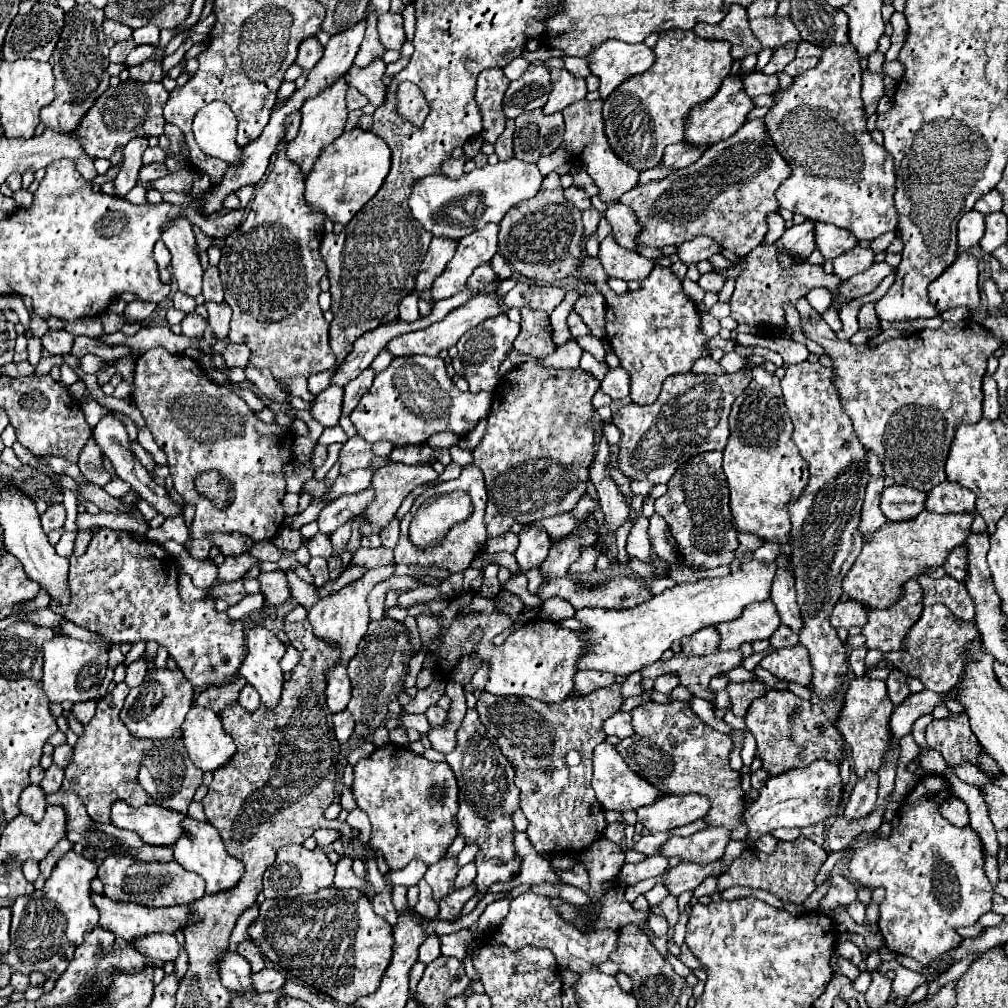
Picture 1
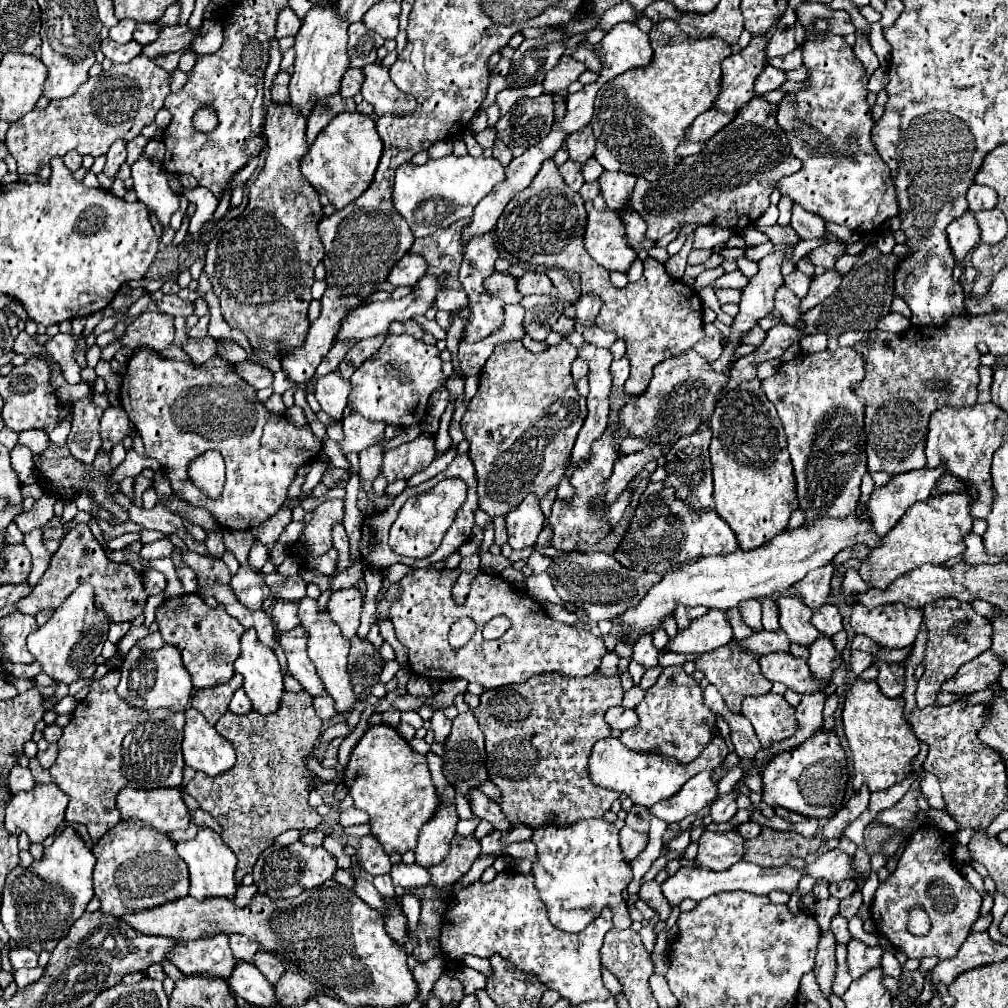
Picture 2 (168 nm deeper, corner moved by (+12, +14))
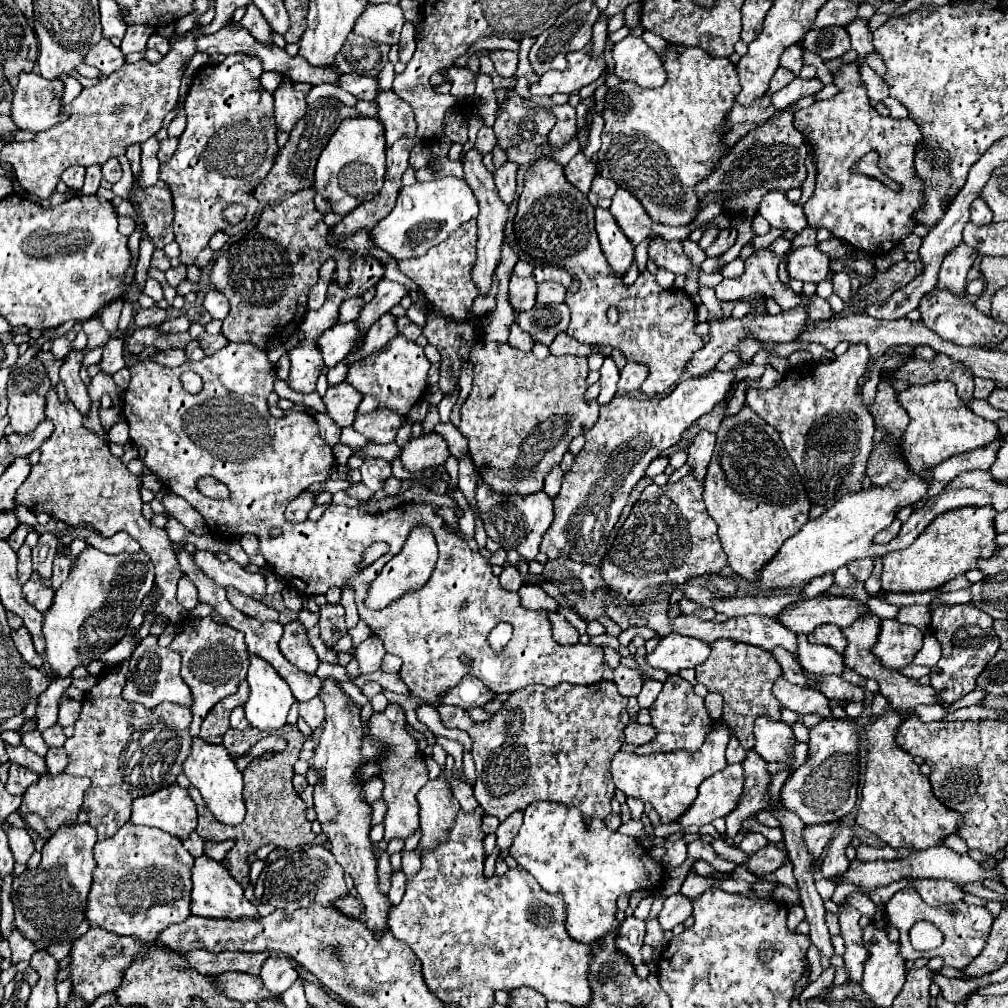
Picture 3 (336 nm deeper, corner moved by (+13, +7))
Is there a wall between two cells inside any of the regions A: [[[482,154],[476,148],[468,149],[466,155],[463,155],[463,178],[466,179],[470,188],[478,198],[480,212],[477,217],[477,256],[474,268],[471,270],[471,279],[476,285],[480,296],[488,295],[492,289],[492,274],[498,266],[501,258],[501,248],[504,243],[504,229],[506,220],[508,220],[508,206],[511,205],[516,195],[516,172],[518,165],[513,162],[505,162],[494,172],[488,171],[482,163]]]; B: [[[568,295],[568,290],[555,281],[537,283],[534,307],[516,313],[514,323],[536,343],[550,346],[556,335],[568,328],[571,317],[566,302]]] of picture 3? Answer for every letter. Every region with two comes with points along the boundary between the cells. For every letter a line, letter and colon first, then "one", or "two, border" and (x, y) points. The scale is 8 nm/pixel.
A: two, border (493, 172), (492, 177), (497, 188), (498, 197), (507, 206)
B: two, border (565, 301), (550, 303), (535, 304)

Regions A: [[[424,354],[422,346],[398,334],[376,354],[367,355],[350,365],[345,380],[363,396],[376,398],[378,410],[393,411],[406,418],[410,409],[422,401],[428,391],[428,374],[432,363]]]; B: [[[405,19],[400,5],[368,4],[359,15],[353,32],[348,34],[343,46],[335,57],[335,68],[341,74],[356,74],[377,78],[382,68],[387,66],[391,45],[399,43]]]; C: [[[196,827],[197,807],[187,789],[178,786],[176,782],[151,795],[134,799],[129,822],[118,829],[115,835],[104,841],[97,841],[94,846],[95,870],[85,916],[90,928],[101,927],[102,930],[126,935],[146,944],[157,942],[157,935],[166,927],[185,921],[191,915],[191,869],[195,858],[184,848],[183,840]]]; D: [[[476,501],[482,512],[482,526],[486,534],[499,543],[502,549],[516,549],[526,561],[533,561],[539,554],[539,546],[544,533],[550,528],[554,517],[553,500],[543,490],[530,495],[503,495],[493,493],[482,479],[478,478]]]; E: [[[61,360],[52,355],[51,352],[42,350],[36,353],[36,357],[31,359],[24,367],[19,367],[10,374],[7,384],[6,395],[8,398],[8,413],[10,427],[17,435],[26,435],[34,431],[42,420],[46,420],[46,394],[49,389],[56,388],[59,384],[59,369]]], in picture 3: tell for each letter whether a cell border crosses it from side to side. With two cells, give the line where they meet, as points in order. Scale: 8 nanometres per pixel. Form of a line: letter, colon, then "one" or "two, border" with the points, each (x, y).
A: one
B: two, border (353, 32), (378, 42), (386, 43), (389, 46)
C: two, border (129, 822), (161, 828), (182, 840)
D: one
E: two, border (35, 358), (43, 365), (51, 387)

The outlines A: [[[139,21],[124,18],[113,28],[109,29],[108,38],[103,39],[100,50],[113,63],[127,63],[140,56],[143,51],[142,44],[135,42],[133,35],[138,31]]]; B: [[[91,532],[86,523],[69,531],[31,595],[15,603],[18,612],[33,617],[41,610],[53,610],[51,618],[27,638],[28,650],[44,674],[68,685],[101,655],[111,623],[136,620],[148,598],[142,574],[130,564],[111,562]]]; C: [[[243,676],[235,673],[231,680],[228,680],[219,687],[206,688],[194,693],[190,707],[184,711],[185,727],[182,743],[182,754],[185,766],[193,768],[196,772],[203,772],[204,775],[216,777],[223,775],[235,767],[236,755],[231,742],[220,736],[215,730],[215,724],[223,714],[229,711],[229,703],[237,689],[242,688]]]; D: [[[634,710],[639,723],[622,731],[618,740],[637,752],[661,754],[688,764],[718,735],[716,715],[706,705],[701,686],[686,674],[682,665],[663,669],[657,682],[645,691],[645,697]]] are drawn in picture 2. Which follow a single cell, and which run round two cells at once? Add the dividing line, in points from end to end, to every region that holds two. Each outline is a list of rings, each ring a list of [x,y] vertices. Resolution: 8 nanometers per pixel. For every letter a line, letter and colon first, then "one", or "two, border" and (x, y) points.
A: two, border (108, 38), (111, 37), (118, 43), (127, 43), (133, 40)
B: two, border (54, 611), (81, 583), (86, 582), (93, 589), (95, 602), (105, 612), (110, 623)
C: two, border (190, 707), (193, 706), (210, 725), (214, 726)
D: one

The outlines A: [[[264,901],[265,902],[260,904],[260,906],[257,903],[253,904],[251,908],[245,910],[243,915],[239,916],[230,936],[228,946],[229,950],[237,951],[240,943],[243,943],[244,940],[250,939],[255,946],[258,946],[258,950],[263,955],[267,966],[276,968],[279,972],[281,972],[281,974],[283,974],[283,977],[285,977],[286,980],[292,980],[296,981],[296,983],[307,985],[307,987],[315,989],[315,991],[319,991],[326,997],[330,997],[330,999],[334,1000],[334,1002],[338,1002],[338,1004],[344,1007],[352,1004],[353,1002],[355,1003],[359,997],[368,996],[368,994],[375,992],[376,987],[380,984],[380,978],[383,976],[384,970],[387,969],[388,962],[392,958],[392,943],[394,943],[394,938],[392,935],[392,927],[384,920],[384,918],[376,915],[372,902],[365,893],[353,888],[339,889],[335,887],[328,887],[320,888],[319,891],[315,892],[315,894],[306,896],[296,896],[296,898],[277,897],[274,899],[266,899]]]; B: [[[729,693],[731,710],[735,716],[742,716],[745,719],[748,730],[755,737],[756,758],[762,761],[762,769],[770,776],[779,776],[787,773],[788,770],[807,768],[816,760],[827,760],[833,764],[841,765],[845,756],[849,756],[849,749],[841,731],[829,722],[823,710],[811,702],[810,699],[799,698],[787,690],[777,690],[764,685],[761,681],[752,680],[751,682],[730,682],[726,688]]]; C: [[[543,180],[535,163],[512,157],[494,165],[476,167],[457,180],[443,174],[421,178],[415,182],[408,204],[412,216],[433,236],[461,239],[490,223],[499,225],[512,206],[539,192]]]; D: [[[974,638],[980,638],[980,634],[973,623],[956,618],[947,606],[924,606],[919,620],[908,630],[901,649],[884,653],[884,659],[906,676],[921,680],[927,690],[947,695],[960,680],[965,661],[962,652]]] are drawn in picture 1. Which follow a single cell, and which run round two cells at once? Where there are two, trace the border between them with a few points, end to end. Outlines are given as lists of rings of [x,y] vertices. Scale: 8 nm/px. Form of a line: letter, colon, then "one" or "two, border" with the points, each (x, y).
A: two, border (259, 906), (256, 918), (246, 929), (249, 938)
B: two, border (766, 686), (765, 691), (758, 697), (755, 697), (747, 706), (744, 716)
C: one
D: one

